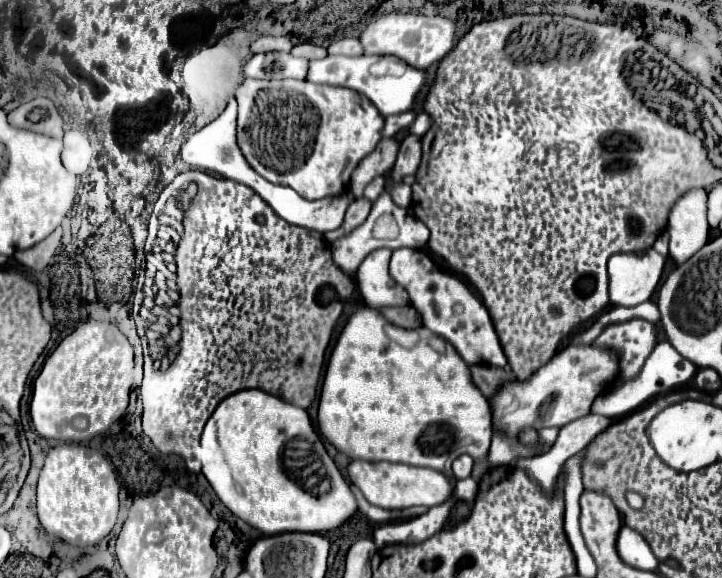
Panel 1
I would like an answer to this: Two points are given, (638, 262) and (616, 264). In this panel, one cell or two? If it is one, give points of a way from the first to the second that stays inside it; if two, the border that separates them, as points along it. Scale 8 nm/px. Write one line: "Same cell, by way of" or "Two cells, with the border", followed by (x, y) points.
Same cell, by way of (627, 264)

